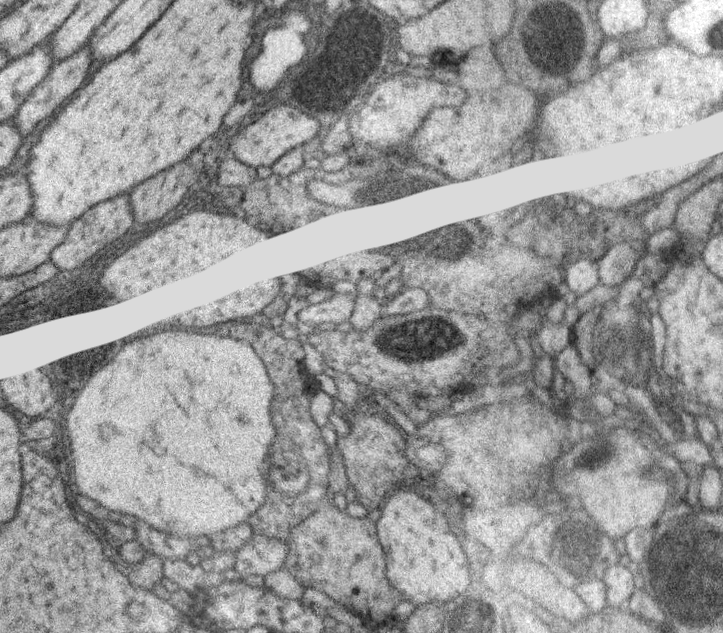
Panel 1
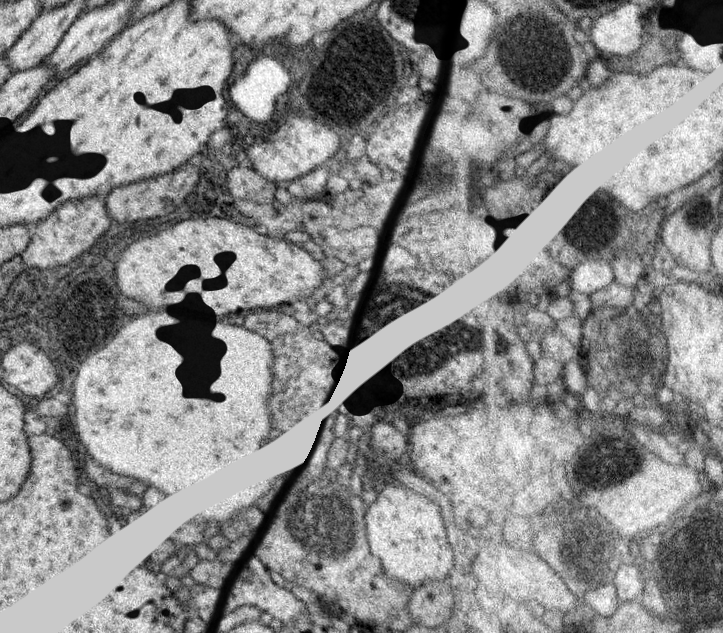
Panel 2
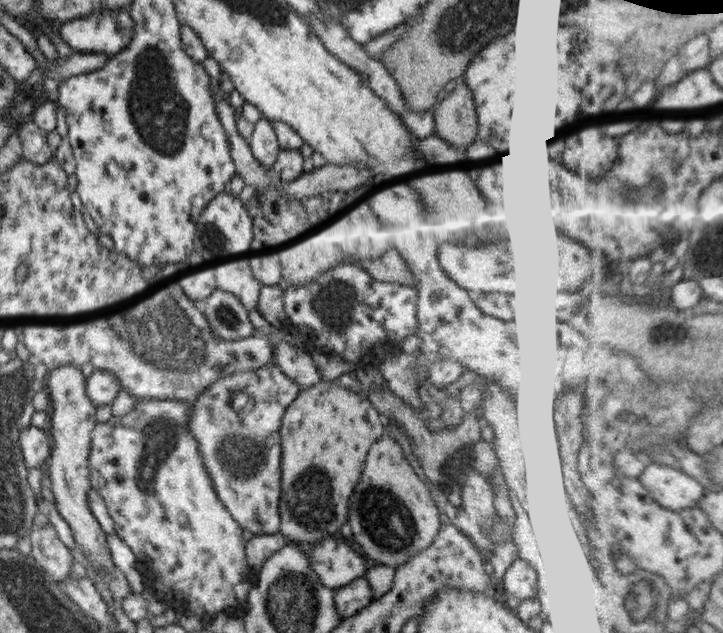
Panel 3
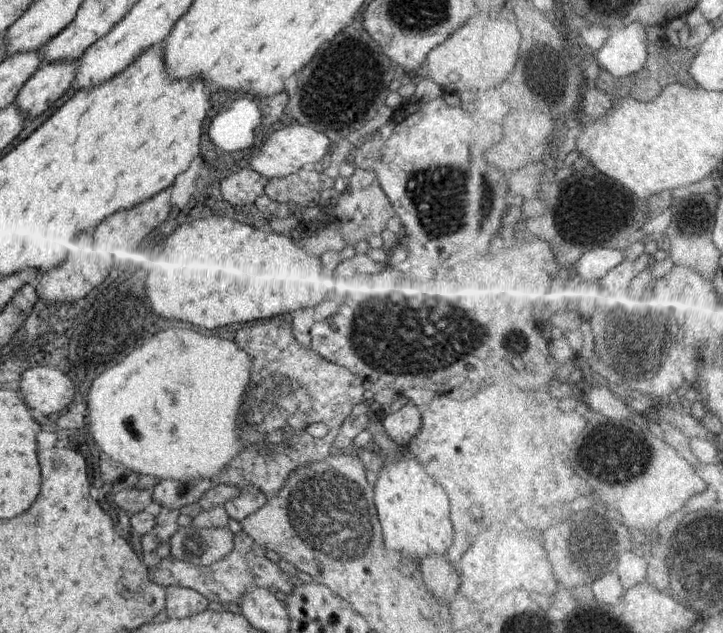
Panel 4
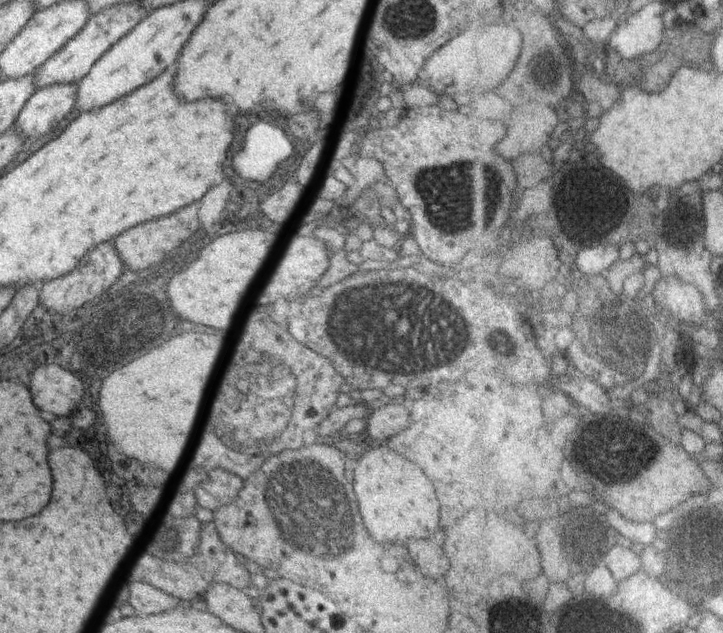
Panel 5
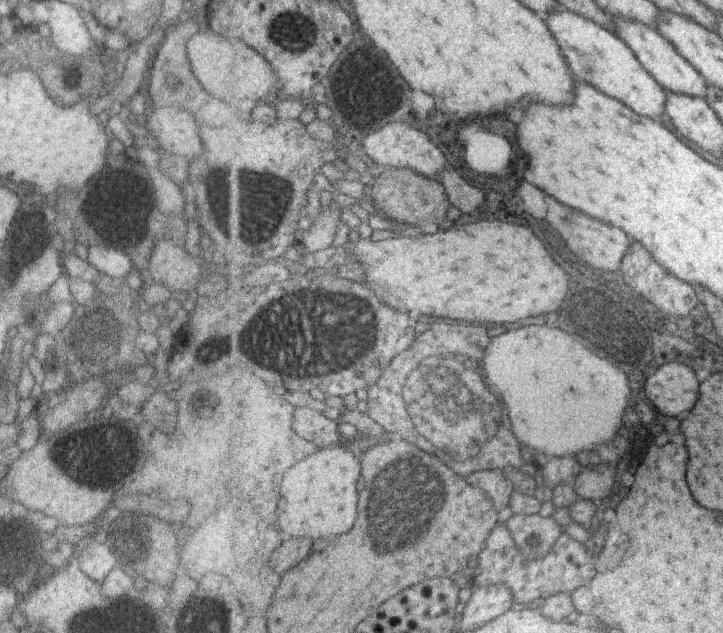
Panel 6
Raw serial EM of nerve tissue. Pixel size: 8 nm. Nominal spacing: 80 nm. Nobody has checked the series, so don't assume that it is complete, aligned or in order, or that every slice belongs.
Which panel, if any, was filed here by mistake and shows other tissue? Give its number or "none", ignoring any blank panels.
3

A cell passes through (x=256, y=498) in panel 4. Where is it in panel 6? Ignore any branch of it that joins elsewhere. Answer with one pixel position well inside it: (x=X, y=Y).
(x=499, y=488)

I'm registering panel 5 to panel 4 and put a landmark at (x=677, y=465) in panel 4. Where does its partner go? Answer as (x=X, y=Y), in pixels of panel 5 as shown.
(x=671, y=459)

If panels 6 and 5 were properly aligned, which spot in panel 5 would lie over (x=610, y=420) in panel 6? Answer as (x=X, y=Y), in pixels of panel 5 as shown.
(x=128, y=427)

